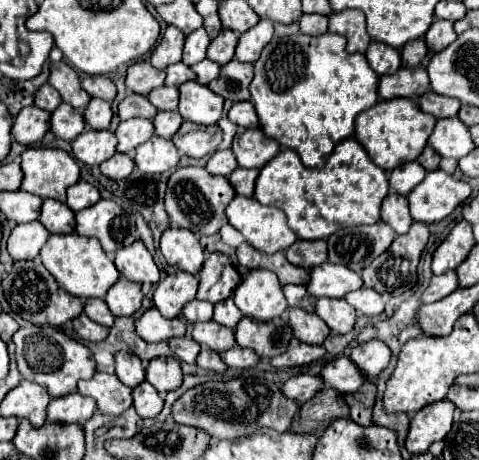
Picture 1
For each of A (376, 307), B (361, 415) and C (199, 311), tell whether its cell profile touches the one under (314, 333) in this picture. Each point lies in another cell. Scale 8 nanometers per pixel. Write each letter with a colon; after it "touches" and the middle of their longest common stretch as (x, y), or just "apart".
A: apart
B: apart
C: apart

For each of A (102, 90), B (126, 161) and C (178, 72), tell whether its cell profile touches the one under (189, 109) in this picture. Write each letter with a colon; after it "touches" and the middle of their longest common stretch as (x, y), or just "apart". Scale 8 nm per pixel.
A: apart
B: apart
C: touches (187, 81)

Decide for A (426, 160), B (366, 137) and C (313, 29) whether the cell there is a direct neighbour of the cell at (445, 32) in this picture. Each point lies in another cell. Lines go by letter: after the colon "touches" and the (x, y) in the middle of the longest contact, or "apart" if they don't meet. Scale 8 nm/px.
A: apart
B: apart
C: apart

